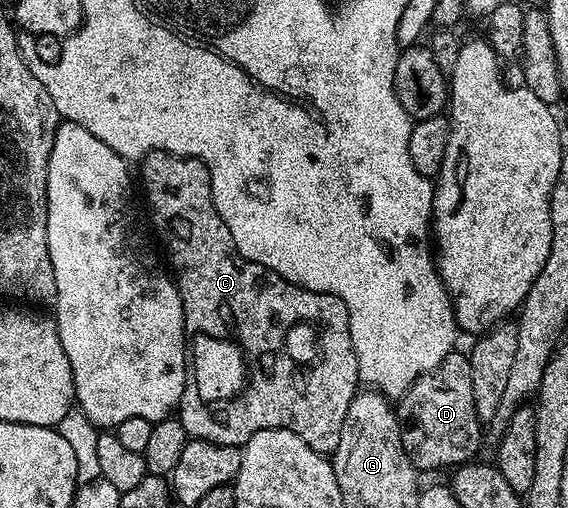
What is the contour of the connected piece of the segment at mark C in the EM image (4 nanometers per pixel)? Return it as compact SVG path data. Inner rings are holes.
M154 151L145 154L140 165L141 185L145 188L145 201L149 204L150 215L153 216L153 225L157 228L157 233L161 236L161 241L165 244L166 251L169 252L170 262L168 261L168 264L171 266L171 269L171 264L173 264L174 270L172 269L172 272L175 274L177 289L181 293L186 330L193 335L206 333L212 337L232 339L236 344L241 346L246 358L251 362L251 372L248 374L247 384L241 390L239 395L226 400L224 404L220 406L222 409L217 409L214 413L207 414L206 417L182 416L180 418L181 425L189 433L190 438L198 441L219 443L220 445L236 445L238 447L245 446L245 444L251 439L251 435L255 435L259 431L267 431L268 429L286 429L295 435L299 435L299 439L303 439L303 443L307 443L307 447L311 447L316 453L331 455L339 447L339 435L343 431L343 419L347 419L347 411L351 407L353 397L359 391L357 356L355 355L355 347L353 346L353 340L351 339L351 331L349 330L347 307L338 297L333 297L329 293L316 293L310 289L299 287L295 283L283 279L275 271L271 271L267 267L263 267L254 261L247 260L247 258L237 250L235 247L235 239L231 239L231 231L227 231L225 218L222 214L217 212L217 208L213 202L209 169L199 160L199 158L180 157L174 153ZM265 349L273 349L273 357L261 357L261 353L265 353Z

